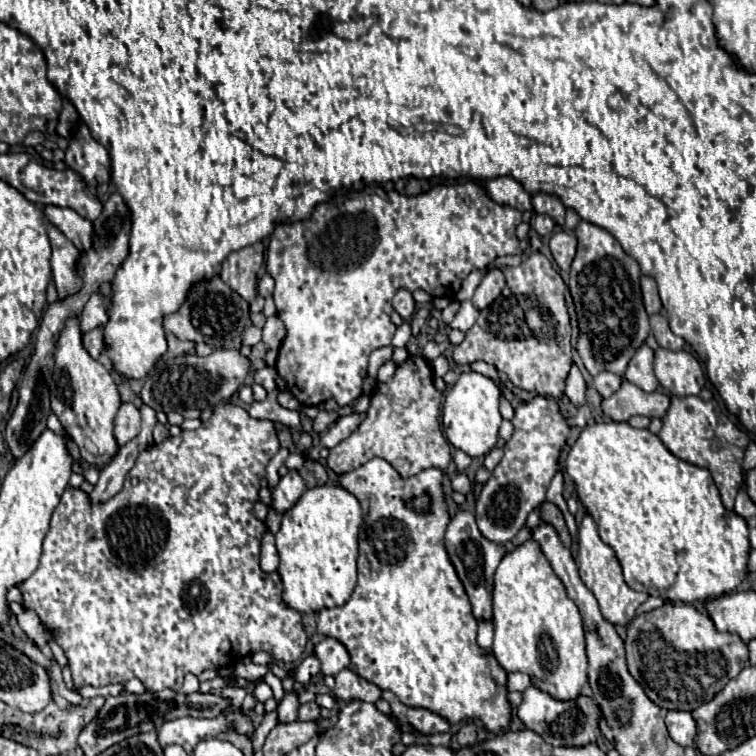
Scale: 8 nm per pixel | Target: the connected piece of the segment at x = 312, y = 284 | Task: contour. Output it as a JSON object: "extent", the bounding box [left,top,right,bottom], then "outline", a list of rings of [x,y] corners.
{"extent":[266,181,522,405],"outline":[[[468,181],[468,183],[456,183],[456,185],[436,185],[426,193],[406,197],[396,191],[384,191],[382,185],[372,183],[366,185],[360,191],[350,191],[346,195],[332,197],[326,203],[320,203],[312,217],[308,221],[298,221],[298,223],[282,223],[274,229],[266,253],[266,271],[270,273],[270,263],[272,263],[272,277],[276,281],[276,291],[274,291],[274,301],[278,309],[278,317],[286,325],[286,337],[280,345],[278,353],[278,363],[276,369],[278,373],[286,379],[286,385],[290,393],[302,403],[302,405],[322,405],[328,399],[336,399],[338,405],[348,405],[356,401],[362,395],[362,381],[366,377],[366,367],[368,367],[368,357],[374,349],[390,345],[392,335],[396,331],[396,325],[390,321],[390,301],[398,289],[424,289],[432,297],[454,297],[458,293],[458,285],[464,281],[464,277],[474,271],[474,269],[486,269],[496,257],[504,255],[522,255],[520,251],[520,241],[516,237],[516,227],[522,223],[520,211],[508,205],[498,205],[492,199],[486,197],[484,189],[480,183]]]}

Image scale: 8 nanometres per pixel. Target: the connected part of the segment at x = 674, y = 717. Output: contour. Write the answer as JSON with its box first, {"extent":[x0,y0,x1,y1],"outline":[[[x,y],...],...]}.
{"extent":[666,711,696,747],"outline":[[[668,711],[666,727],[672,737],[682,747],[692,747],[696,737],[696,723],[688,711]]]}

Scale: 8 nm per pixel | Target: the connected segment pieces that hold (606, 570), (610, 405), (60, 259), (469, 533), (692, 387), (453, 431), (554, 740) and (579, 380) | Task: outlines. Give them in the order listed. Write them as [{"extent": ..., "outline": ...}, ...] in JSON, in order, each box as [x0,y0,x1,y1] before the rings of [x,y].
[{"extent":[578,513,648,625],"outline":[[[584,513],[582,523],[578,525],[578,569],[580,569],[580,577],[584,581],[584,585],[594,593],[602,615],[610,621],[610,623],[618,623],[618,625],[628,625],[634,617],[634,611],[638,609],[640,603],[644,603],[648,599],[648,595],[634,591],[626,585],[624,577],[622,577],[622,567],[616,559],[616,553],[610,545],[606,545],[600,535],[598,535],[598,525],[594,523],[594,519],[590,517],[590,513]]]},{"extent":[602,381,670,421],"outline":[[[624,381],[622,387],[602,401],[602,411],[614,421],[628,421],[632,415],[662,419],[670,407],[670,397],[664,393],[646,393]]]},{"extent":[48,225,82,299],"outline":[[[54,225],[48,227],[48,237],[52,243],[50,263],[54,273],[54,285],[58,289],[58,299],[66,299],[70,295],[76,295],[82,289],[82,279],[76,269],[80,251]]]},{"extent":[446,511,504,619],"outline":[[[458,511],[448,529],[446,529],[446,549],[450,555],[452,565],[458,571],[458,577],[462,579],[466,593],[472,603],[472,611],[476,619],[490,619],[492,617],[492,587],[494,587],[494,571],[504,557],[504,549],[498,543],[488,541],[476,527],[474,515],[468,511]]]},{"extent":[654,349,706,397],"outline":[[[656,349],[654,373],[664,389],[676,397],[700,395],[706,377],[704,369],[692,353]]]},{"extent":[442,371,502,457],"outline":[[[476,371],[462,373],[456,385],[448,389],[444,399],[442,423],[444,423],[446,439],[456,449],[464,451],[470,457],[482,457],[488,451],[492,451],[494,445],[498,443],[498,427],[502,423],[502,417],[498,411],[498,399],[500,399],[500,389],[492,379]]]},{"extent":[518,687,600,747],"outline":[[[528,687],[524,691],[524,701],[518,707],[518,717],[554,747],[586,747],[598,741],[600,707],[594,697],[578,695],[578,699],[562,703],[552,695],[546,695],[546,691],[538,691],[538,687]]]},{"extent":[566,365,586,407],"outline":[[[574,365],[572,371],[570,371],[570,375],[568,375],[566,397],[572,401],[574,407],[586,405],[586,383],[584,383],[584,377],[582,377],[578,365]]]}]

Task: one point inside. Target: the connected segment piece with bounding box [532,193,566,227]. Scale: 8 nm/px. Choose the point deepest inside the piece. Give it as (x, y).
(548, 204)

